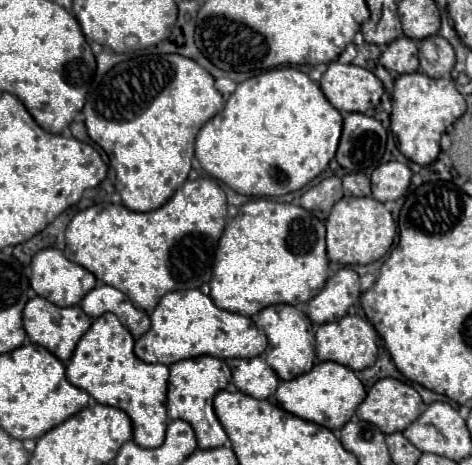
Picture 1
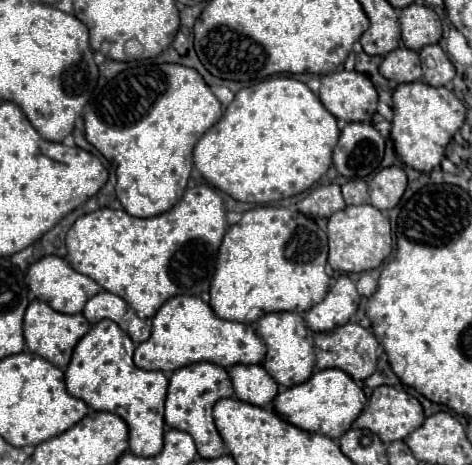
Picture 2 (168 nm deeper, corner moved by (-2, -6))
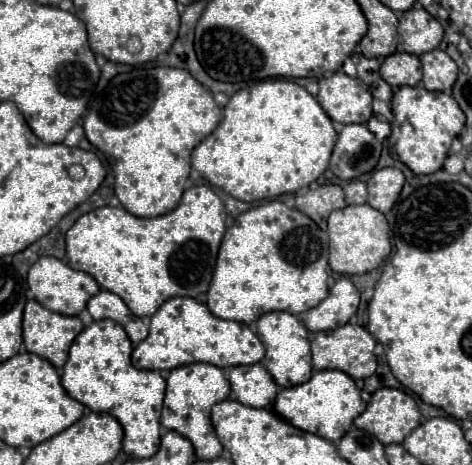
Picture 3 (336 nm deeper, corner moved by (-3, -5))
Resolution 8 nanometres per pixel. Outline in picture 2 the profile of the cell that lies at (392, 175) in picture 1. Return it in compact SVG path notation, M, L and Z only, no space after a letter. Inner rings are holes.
M385 168L375 174L375 178L369 182L369 194L371 194L371 206L379 210L391 210L401 200L407 186L407 176L401 168Z

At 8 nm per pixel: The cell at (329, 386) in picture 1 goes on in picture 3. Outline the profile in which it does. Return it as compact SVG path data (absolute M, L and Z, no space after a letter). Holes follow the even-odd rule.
M324 369L316 371L310 381L282 389L276 397L274 409L280 417L288 423L296 425L302 431L314 433L328 441L338 441L354 423L354 419L366 409L366 403L360 397L360 389L356 387L354 379L348 377L344 371L338 369Z

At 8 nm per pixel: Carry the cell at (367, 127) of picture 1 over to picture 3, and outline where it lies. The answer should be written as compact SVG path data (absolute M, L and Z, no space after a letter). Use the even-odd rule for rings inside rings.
M348 124L338 133L330 171L340 179L356 179L370 173L380 157L382 143L365 124Z

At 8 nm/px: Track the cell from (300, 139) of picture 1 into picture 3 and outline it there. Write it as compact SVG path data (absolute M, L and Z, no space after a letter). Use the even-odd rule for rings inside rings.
M266 79L240 89L230 97L220 125L192 151L192 167L198 169L212 187L222 189L240 201L271 200L314 183L328 167L334 141L336 129L332 119L302 85L288 79Z

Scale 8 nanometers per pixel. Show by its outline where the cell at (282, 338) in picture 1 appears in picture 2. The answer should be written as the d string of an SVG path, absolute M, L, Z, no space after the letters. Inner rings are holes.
M271 312L259 318L255 332L267 344L267 356L263 360L263 368L275 378L281 386L295 386L311 378L315 370L315 354L313 354L313 336L305 326L305 320L297 312Z

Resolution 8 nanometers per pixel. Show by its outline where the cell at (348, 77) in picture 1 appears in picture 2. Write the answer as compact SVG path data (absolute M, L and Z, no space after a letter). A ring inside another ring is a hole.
M337 70L321 76L319 100L345 122L369 122L377 110L377 90L361 72Z

